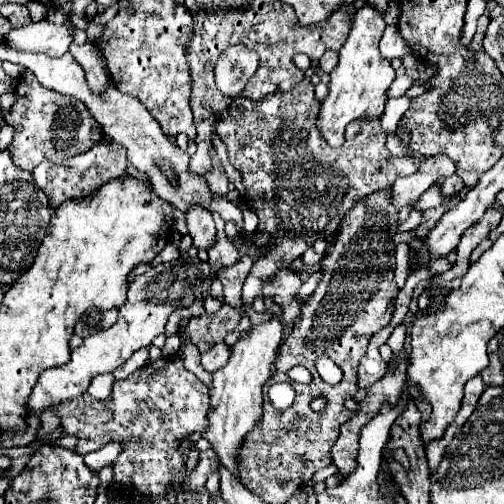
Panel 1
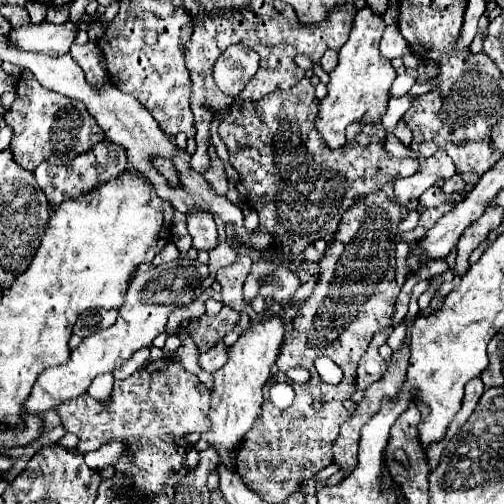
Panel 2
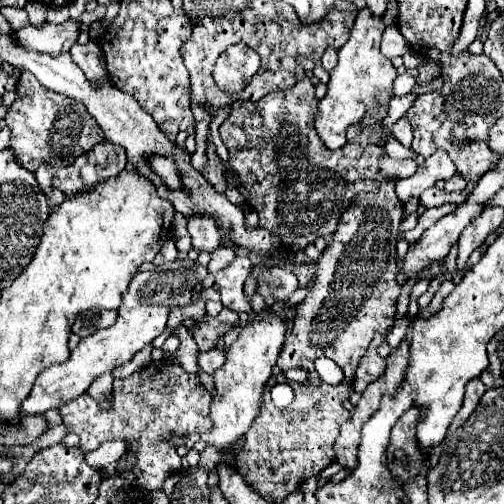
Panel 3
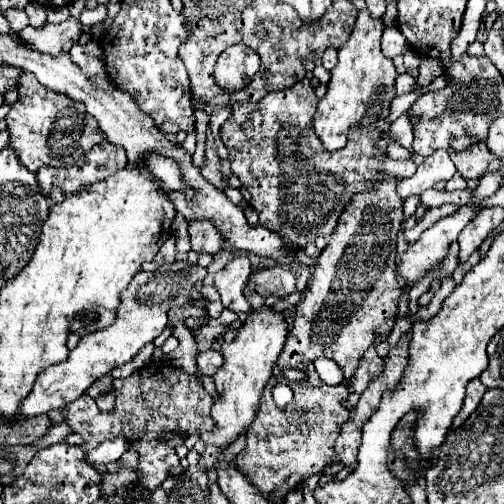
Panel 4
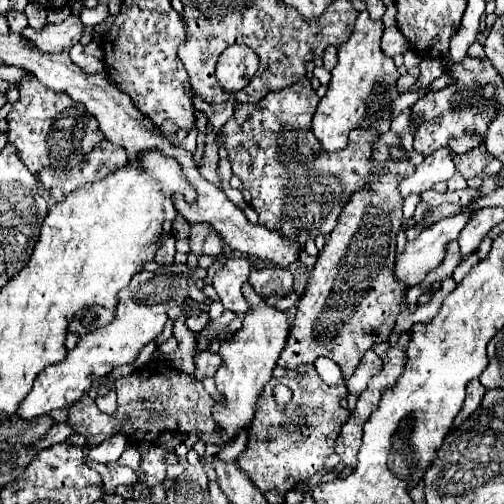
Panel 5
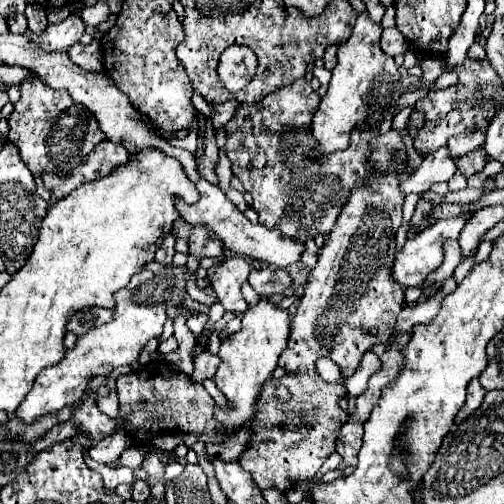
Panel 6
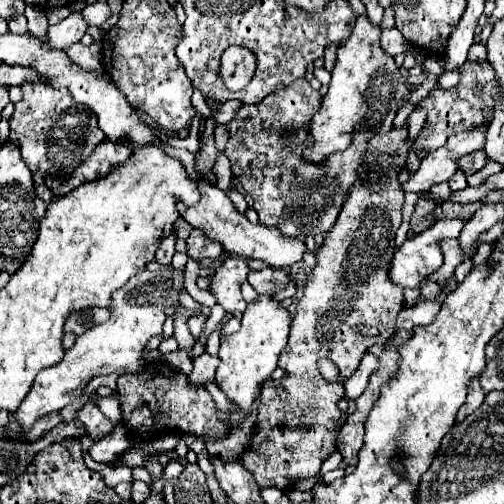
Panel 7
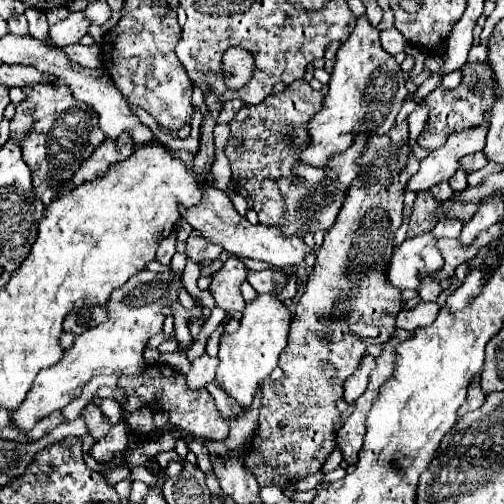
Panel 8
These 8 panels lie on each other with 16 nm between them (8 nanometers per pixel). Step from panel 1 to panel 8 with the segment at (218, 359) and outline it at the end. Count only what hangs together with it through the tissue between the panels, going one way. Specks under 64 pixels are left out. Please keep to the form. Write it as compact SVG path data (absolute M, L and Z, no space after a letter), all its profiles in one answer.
M208 354L200 356L198 360L192 362L190 372L186 374L186 384L192 390L202 390L210 382L214 382L214 374L218 368L218 358L210 358Z

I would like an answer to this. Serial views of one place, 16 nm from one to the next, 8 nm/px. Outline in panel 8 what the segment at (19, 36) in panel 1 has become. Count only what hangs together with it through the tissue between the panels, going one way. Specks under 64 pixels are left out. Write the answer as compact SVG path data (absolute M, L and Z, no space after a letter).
M84 12L68 14L68 18L50 26L50 44L56 48L76 44L84 34L88 34L88 28L90 28L90 20L84 16Z

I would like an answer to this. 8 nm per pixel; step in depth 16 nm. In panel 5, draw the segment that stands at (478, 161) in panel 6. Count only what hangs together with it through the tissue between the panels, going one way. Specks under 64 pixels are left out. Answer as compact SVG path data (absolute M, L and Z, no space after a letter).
M482 144L480 148L474 148L472 152L466 152L464 156L456 156L454 164L462 172L464 178L474 178L486 168L486 164L490 160L492 160L492 156L488 156L488 152L484 152L484 144Z

